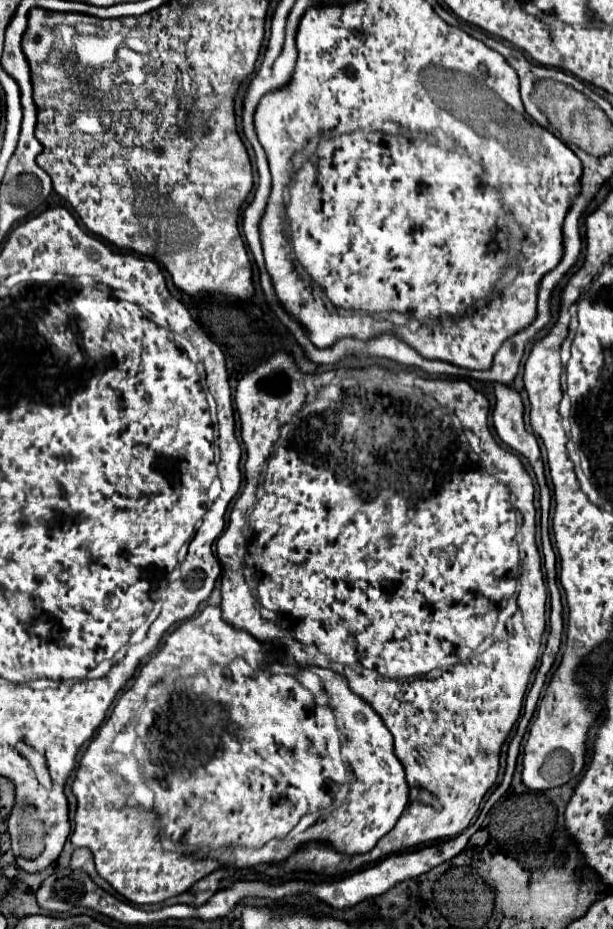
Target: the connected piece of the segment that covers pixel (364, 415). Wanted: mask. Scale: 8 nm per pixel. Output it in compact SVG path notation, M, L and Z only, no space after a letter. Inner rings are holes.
M275 351L273 355L269 355L265 361L261 361L257 367L253 367L253 369L247 369L245 373L243 373L243 377L239 379L239 383L237 383L237 393L235 393L235 405L237 405L237 413L239 413L239 419L241 419L241 441L243 441L243 445L245 445L245 449L247 449L247 461L245 461L245 477L249 479L249 485L247 485L247 489L243 489L243 497L239 497L237 501L235 501L235 505L237 505L237 511L233 513L233 529L227 533L223 533L221 537L219 537L219 541L217 541L217 555L219 555L219 561L221 561L221 565L223 565L223 577L221 577L221 597L223 597L223 601L221 601L221 611L223 611L223 619L229 623L229 625L233 625L235 629L245 629L245 631L249 631L253 637L257 637L263 645L271 645L271 651L269 651L269 663L273 663L273 661L279 661L279 653L283 653L283 663L287 663L287 665L301 665L301 667L311 667L311 665L317 665L317 667L327 667L327 669L333 669L335 673L341 673L347 681L349 681L349 689L353 689L353 693L357 693L357 695L361 695L363 697L363 701L367 701L375 711L377 711L377 715L383 719L383 723L385 723L385 727L391 731L391 733L395 733L395 753L397 753L397 759L405 765L405 779L407 779L407 783L409 783L409 805L405 807L405 813L399 817L399 821L397 821L397 825L369 851L369 853L361 853L361 855L343 855L343 853L337 853L337 849L333 849L329 843L305 843L299 851L295 851L289 859L285 859L285 861L281 861L281 863L277 863L279 867L261 867L261 865L257 865L254 868L246 868L237 870L233 865L219 865L209 877L203 877L201 881L197 881L197 885L193 885L193 889L189 889L189 893L181 893L181 895L177 895L177 897L173 897L173 899L169 899L169 901L165 901L165 903L161 903L161 905L173 905L173 903L189 903L189 905L201 905L201 903L205 903L217 889L221 889L221 877L227 877L232 875L239 875L245 876L246 874L257 872L263 873L263 875L267 875L267 877L285 877L285 873L297 873L297 871L317 871L317 873L329 873L329 875L341 875L341 873L349 873L349 871L355 871L357 867L363 867L363 865L369 865L369 863L373 863L373 861L377 861L377 859L381 859L381 857L385 857L385 855L389 855L389 853L395 853L395 851L405 851L405 849L409 849L409 847L415 847L415 845L421 845L421 843L427 843L427 841L435 841L435 839L445 839L445 837L455 837L455 835L459 835L459 833L463 833L467 827L469 827L469 823L471 823L471 819L473 819L473 815L477 813L477 809L479 809L479 805L481 805L481 801L483 801L483 797L485 797L485 793L495 785L495 781L497 781L497 777L499 777L499 757L501 757L501 747L503 747L503 743L505 743L505 739L509 737L509 733L511 733L511 729L513 729L513 725L515 725L515 721L517 721L517 717L519 717L519 713L521 713L521 705L523 705L523 695L525 695L525 689L527 689L527 683L529 683L529 677L531 677L531 673L533 673L533 669L535 669L535 663L537 663L537 657L539 657L539 647L541 647L541 637L543 637L543 631L545 631L545 599L547 599L547 589L545 589L545 580L544 574L542 572L541 567L541 557L539 557L539 551L537 551L537 543L535 543L535 505L533 505L533 499L535 499L535 481L531 479L531 475L527 473L527 469L525 469L525 465L521 463L521 459L515 455L515 453L511 453L511 451L507 451L507 449L501 449L499 447L499 443L493 439L493 433L491 433L491 429L489 429L489 401L487 401L487 397L483 395L483 393L477 393L465 379L455 379L455 378L423 378L419 377L419 375L415 371L411 371L408 369L401 369L395 373L395 371L390 371L384 366L379 364L369 365L369 367L359 367L359 369L347 369L347 367L341 367L341 369L333 369L333 371L329 371L329 373L303 373L303 371L299 371L299 367L295 365L295 359L293 359L293 355L291 353L287 353L287 351ZM429 395L433 395L433 399L437 399L443 407L447 407L449 411L453 411L459 419L461 419L461 423L463 423L463 427L471 427L471 431L481 439L481 449L485 451L485 455L487 455L487 459L491 459L493 463L495 463L495 467L497 467L497 471L499 473L503 473L504 479L498 479L495 475L491 475L489 473L489 469L485 469L481 463L479 463L479 455L475 453L475 451L471 451L471 447L469 447L469 443L465 441L465 437L463 437L463 429L457 425L457 421L455 421L455 417L453 417L453 413L443 413L445 409L443 407L431 407L429 403L427 403L426 399L428 399ZM297 415L297 421L303 417L303 421L309 421L309 431L305 431L305 441L287 441L285 443L285 447L277 447L277 451L273 451L273 445L275 445L275 431L279 433L279 429L283 427L283 425L287 425L287 423L291 423L291 419ZM413 417L421 417L421 449L417 449L417 425L413 425ZM267 461L267 469L265 469L265 481L263 481L263 487L265 487L265 491L263 491L263 497L257 501L257 505L255 505L255 491L257 491L257 483L259 483L259 475L261 475L261 469L263 469L263 463ZM255 505L255 509L251 511L251 515L249 515L249 529L251 529L251 539L249 539L249 545L247 545L247 557L245 557L245 563L247 565L251 565L253 567L253 571L255 571L255 575L257 575L257 581L253 579L255 575L249 575L249 573L245 573L245 567L243 567L243 563L239 561L239 557L237 557L237 541L239 541L239 537L241 537L241 529L243 529L243 525L245 525L245 517L247 517L247 509L249 507L253 507ZM263 607L267 609L267 611L271 611L271 613L275 613L275 619L269 619L267 615L267 611L263 611ZM433 669L445 669L445 671L441 671L441 677L433 677L433 681L429 681L429 679L425 679L425 677L421 677L421 675L427 675L429 671L433 671ZM417 787L425 787L425 789L429 789L431 793L433 793L433 797L435 797L435 801L429 801L429 803L423 803L423 801L419 801L419 789Z

